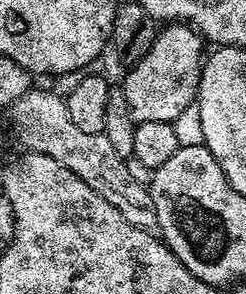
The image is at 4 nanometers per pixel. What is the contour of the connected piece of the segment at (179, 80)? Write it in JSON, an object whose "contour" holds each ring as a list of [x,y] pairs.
{"contour":[[[165,24],[156,31],[149,50],[129,66],[129,75],[123,81],[127,108],[131,108],[134,122],[163,120],[172,123],[183,108],[196,103],[203,65],[201,46],[201,35],[188,24]]]}

